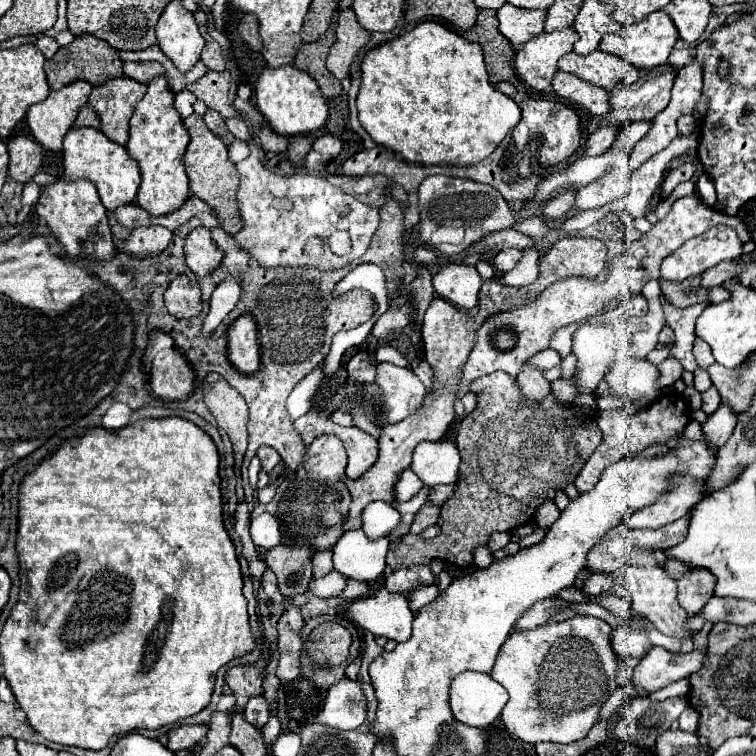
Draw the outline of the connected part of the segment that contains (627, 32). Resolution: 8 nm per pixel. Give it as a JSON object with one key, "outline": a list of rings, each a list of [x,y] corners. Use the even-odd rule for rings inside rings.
{"outline":[[[660,10],[660,12],[648,14],[648,18],[644,18],[638,24],[622,26],[618,32],[606,34],[600,42],[600,50],[608,52],[608,54],[616,54],[616,56],[632,62],[634,66],[638,66],[642,70],[650,70],[650,68],[666,64],[666,60],[668,60],[668,56],[670,56],[678,38],[680,36],[678,36],[678,30],[676,30],[672,18],[666,12]]]}

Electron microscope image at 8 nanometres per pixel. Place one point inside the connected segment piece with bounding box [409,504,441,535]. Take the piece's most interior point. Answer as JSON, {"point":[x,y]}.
{"point":[427,515]}

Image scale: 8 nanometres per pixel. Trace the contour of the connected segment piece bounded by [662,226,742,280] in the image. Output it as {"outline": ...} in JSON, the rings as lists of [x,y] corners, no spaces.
{"outline":[[[716,226],[696,238],[690,238],[674,254],[670,254],[662,262],[662,278],[684,280],[740,254],[742,242],[738,234],[728,226]]]}

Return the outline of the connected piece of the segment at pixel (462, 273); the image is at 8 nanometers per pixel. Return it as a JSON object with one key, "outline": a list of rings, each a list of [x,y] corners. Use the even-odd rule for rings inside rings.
{"outline":[[[464,262],[460,264],[446,264],[434,278],[432,278],[434,290],[440,298],[448,300],[450,304],[470,310],[478,306],[478,292],[482,286],[482,280],[474,266],[468,266]]]}

